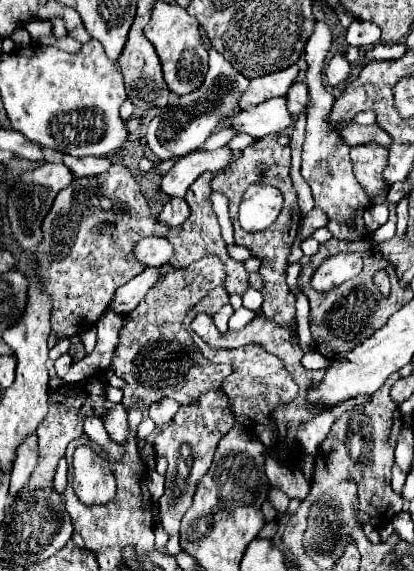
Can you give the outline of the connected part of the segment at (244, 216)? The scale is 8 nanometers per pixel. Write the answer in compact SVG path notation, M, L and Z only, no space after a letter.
M253 183L247 187L239 203L239 223L249 233L265 231L277 219L279 211L281 211L279 189L265 183Z

